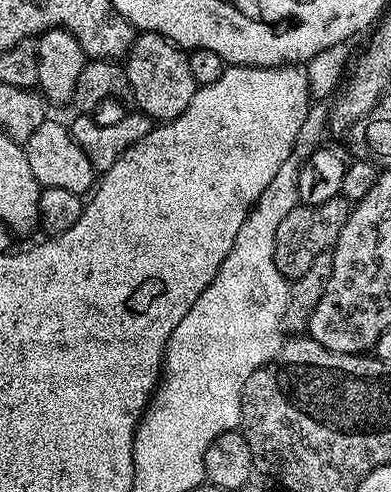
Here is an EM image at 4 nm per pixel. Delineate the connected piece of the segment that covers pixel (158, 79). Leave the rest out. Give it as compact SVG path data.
M146 31L134 38L133 48L123 66L129 82L129 95L137 102L136 110L154 121L178 119L183 109L191 105L191 97L195 97L198 89L195 77L191 77L188 54L155 31Z

